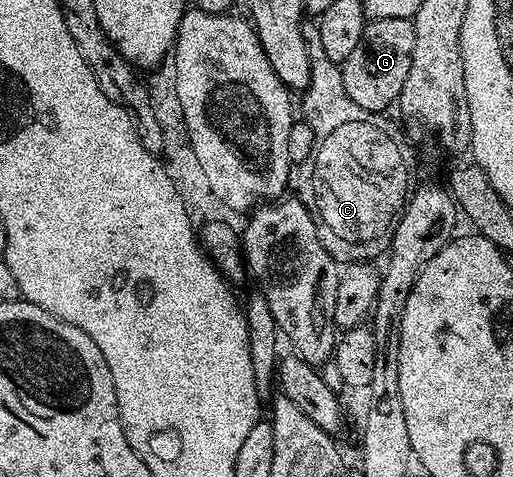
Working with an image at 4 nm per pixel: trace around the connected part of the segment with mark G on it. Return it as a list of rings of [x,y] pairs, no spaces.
[[[411,19],[367,21],[360,36],[360,44],[356,44],[348,60],[340,64],[344,76],[344,92],[348,92],[348,96],[360,104],[360,108],[375,112],[389,111],[389,106],[393,107],[397,103],[404,88],[404,80],[408,80],[408,68],[412,68],[412,48],[415,44],[416,32]]]

